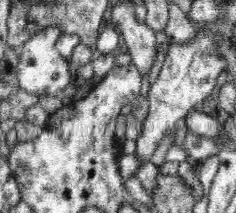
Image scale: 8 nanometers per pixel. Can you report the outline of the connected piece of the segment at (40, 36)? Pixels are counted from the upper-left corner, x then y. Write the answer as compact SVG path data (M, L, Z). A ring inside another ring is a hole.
M57 26L47 27L43 31L30 37L19 50L17 75L19 86L24 91L39 96L62 97L66 87L70 85L72 75L71 63L56 49L56 43L61 37L62 29Z

